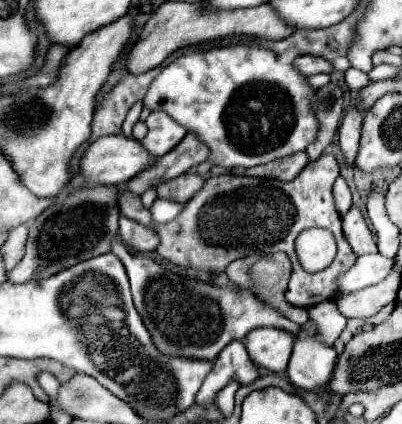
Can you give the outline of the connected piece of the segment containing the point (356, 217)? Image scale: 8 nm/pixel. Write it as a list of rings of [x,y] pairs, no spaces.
[[[352,207],[344,217],[342,217],[342,225],[344,225],[344,235],[350,243],[350,247],[354,249],[356,255],[362,255],[362,253],[376,253],[376,241],[374,241],[374,235],[372,231],[368,229],[360,209]]]

